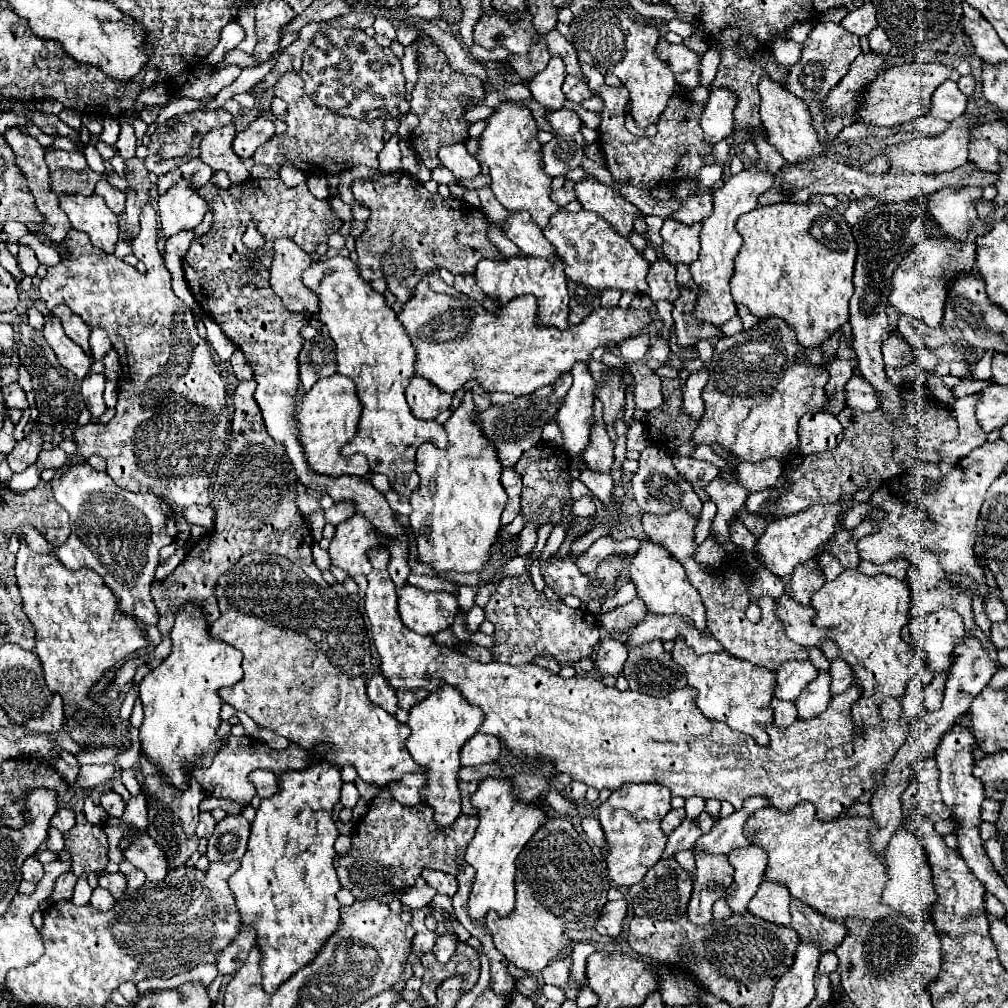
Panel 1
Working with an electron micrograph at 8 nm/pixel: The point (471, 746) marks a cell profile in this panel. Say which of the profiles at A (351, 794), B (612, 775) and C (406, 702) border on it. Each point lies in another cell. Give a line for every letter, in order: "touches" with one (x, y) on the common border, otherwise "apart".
A: apart
B: touches (492, 735)
C: apart

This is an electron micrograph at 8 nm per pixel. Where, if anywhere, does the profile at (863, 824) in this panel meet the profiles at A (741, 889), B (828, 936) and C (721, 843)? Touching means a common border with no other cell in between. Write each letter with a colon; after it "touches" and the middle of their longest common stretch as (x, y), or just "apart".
A: touches (766, 856)
B: touches (817, 911)
C: touches (746, 822)

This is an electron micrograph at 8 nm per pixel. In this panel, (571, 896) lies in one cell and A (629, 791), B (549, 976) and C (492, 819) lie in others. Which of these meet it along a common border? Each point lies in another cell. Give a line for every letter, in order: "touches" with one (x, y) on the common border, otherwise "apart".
A: touches (609, 875)
B: touches (546, 966)
C: touches (515, 877)

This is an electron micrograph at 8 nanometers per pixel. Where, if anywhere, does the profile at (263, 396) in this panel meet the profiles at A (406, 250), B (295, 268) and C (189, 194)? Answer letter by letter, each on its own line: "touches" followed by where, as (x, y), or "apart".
A: apart
B: touches (270, 272)
C: touches (203, 198)

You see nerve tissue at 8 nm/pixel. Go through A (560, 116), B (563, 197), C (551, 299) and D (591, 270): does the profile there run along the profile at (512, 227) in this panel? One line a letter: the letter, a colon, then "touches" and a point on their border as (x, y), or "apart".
A: apart
B: apart
C: touches (542, 257)
D: touches (550, 243)

